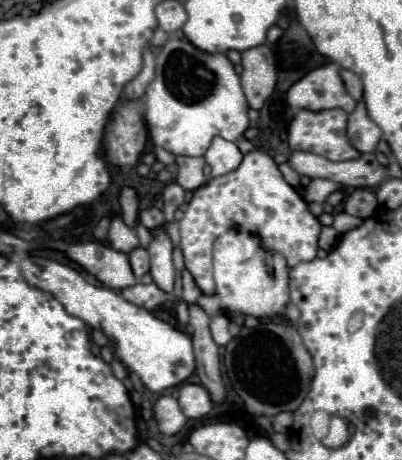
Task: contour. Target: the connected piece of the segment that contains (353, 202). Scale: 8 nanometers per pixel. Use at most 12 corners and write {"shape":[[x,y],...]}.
{"shape":[[354,190],[344,212],[366,220],[374,216],[374,192]]}

